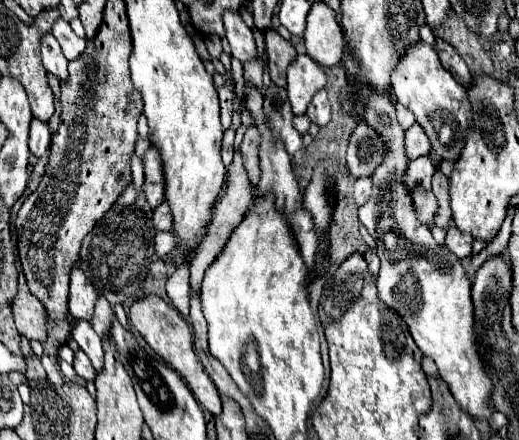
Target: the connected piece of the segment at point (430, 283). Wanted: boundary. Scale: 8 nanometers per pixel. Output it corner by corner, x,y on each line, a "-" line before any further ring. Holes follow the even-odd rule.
360,84
354,86
354,90
368,98
370,108
364,112
364,120
374,126
378,134
382,134
386,146
390,148
372,176
372,202
358,208
360,222
368,228
378,244
378,258
382,262
376,278
378,296
386,306
402,316
422,354
436,362
440,378
448,384
460,408
474,420
488,422
496,412
492,404
494,384
476,346
472,282
460,264
460,258
456,258
446,246
438,246
430,234
430,228
416,222
412,200
408,198
408,190
404,190
400,180
408,158
404,154
404,132
396,120
392,98
368,94
368,90
364,90
-
384,212
390,214
392,226
382,226

